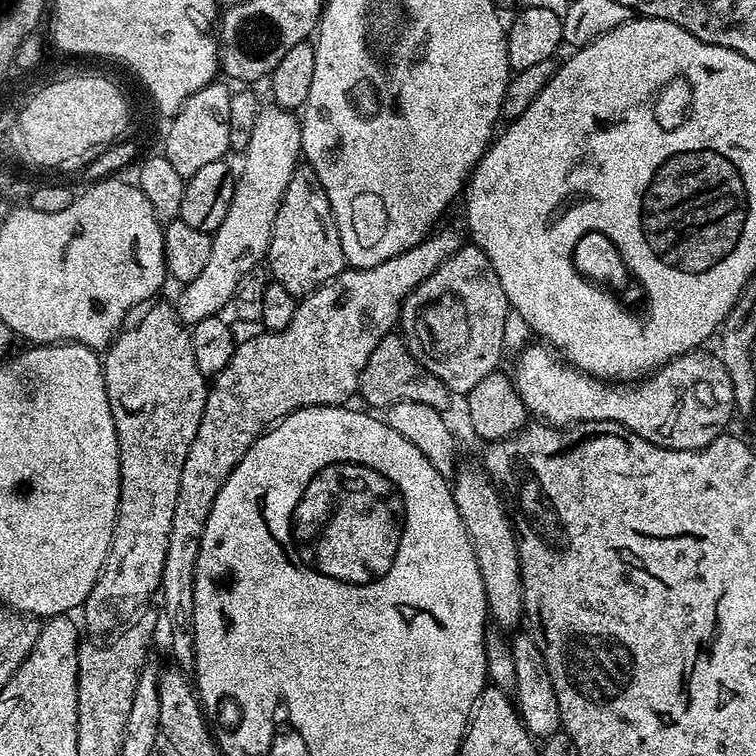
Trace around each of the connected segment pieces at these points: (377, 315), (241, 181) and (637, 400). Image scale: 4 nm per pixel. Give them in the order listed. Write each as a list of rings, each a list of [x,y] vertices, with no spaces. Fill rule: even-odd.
[[[446,228],[433,231],[431,234],[424,237],[421,244],[415,244],[410,250],[406,250],[402,254],[394,254],[394,258],[386,258],[386,262],[378,262],[378,266],[370,266],[369,268],[354,268],[351,266],[345,267],[344,271],[338,273],[332,280],[327,280],[321,288],[316,288],[309,294],[303,297],[297,303],[294,310],[294,318],[290,322],[290,326],[286,326],[286,330],[278,330],[277,332],[261,331],[261,336],[252,336],[249,340],[241,339],[236,346],[234,358],[230,358],[230,362],[226,366],[226,370],[222,370],[211,381],[208,389],[208,397],[206,398],[206,406],[202,410],[202,422],[198,422],[198,434],[194,434],[194,442],[190,442],[190,454],[186,454],[186,462],[182,462],[182,478],[178,481],[178,502],[174,502],[174,519],[170,522],[170,546],[166,546],[166,566],[162,566],[162,578],[160,579],[160,587],[158,589],[159,599],[164,599],[164,616],[162,612],[162,620],[168,623],[168,640],[172,643],[172,656],[175,667],[181,672],[188,674],[196,667],[196,639],[194,638],[194,574],[196,573],[196,563],[198,562],[198,550],[202,546],[202,534],[206,534],[206,518],[210,518],[210,510],[214,506],[214,498],[218,498],[218,490],[222,490],[222,486],[230,478],[230,474],[238,466],[238,462],[242,462],[242,458],[254,446],[254,442],[273,424],[289,416],[291,412],[295,412],[298,408],[330,408],[333,406],[344,406],[349,403],[351,396],[357,395],[360,386],[360,375],[362,374],[362,366],[366,366],[366,358],[370,358],[370,353],[373,352],[374,346],[378,346],[378,342],[382,342],[382,338],[386,338],[397,327],[400,311],[404,305],[404,300],[415,288],[422,286],[422,282],[426,282],[426,278],[430,278],[430,274],[434,274],[434,270],[438,270],[438,266],[442,266],[442,262],[446,262],[446,258],[451,256],[462,247],[462,239],[452,228]]]
[[[261,107],[248,147],[243,149],[244,169],[239,169],[234,198],[222,226],[211,233],[212,249],[205,269],[198,278],[183,285],[181,292],[184,293],[174,300],[175,310],[185,325],[191,326],[202,322],[202,318],[223,313],[231,305],[238,282],[242,282],[242,278],[268,255],[278,206],[302,160],[297,117],[292,117],[295,115],[289,109],[271,107]]]
[[[529,343],[521,349],[515,357],[516,365],[510,368],[512,383],[524,407],[537,421],[553,426],[567,426],[582,422],[602,422],[609,420],[614,424],[621,424],[634,434],[646,438],[646,442],[654,442],[663,448],[674,450],[703,450],[707,444],[714,442],[714,438],[725,435],[728,423],[734,417],[734,390],[730,382],[730,374],[726,366],[722,366],[719,355],[712,356],[705,350],[693,350],[676,356],[669,364],[656,369],[651,376],[644,377],[639,382],[629,383],[627,386],[617,386],[606,380],[597,380],[580,372],[567,360],[561,358],[547,343]]]

